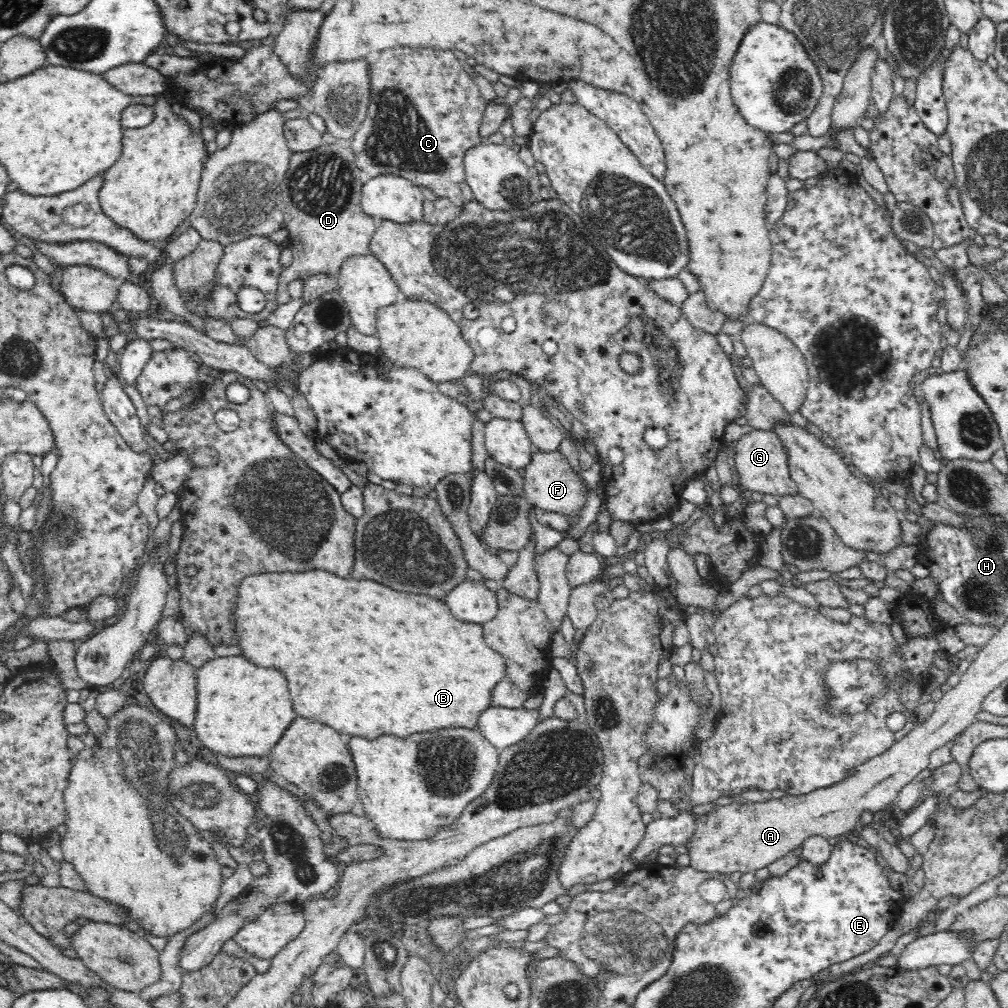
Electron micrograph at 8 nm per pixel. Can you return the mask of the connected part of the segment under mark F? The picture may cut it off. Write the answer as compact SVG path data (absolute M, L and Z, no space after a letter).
M536 452L532 456L532 464L525 471L525 499L534 508L556 512L564 516L574 516L582 512L587 503L588 486L562 452Z

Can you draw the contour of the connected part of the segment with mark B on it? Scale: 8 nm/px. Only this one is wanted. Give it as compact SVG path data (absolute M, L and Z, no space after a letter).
M324 570L314 572L296 572L296 574L260 574L246 577L240 583L237 590L237 609L235 610L235 631L237 640L242 647L243 655L258 666L274 666L288 678L290 696L294 702L296 714L304 718L321 722L332 727L340 734L350 734L354 737L374 739L382 734L394 734L400 738L406 738L416 732L428 732L434 728L468 728L479 730L479 714L488 708L492 708L493 688L504 681L505 658L495 650L492 650L485 641L483 625L462 622L453 617L449 606L444 600L428 595L414 593L402 594L392 587L382 586L378 582L370 580L344 580Z

